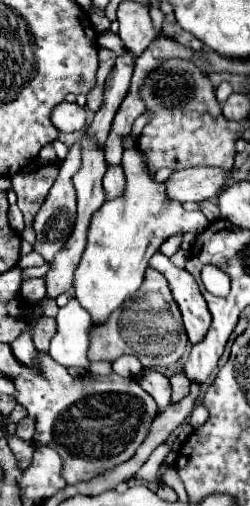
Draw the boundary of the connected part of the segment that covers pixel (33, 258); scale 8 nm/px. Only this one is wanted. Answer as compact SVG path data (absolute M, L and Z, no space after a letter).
M31 251L31 253L27 253L27 255L21 255L21 259L19 259L19 267L21 269L27 269L27 267L39 267L39 265L43 265L45 263L45 259L37 253L37 251Z

